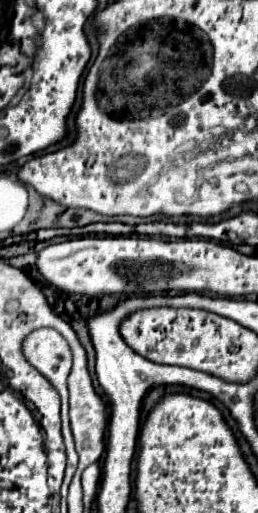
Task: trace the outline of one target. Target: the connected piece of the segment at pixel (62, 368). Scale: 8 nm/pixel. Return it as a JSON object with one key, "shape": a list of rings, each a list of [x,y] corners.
{"shape":[[[41,327],[31,331],[23,339],[23,355],[25,359],[49,379],[49,383],[61,395],[61,413],[67,413],[67,375],[71,369],[71,351],[67,341],[49,327]]]}

